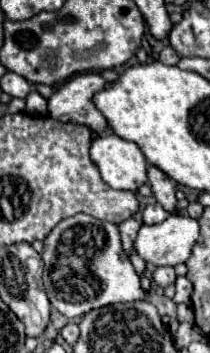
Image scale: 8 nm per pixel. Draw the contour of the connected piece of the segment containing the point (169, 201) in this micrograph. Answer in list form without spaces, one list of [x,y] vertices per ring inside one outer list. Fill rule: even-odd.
[[[150,165],[150,167],[148,167],[148,181],[150,181],[150,185],[152,185],[152,193],[154,193],[156,201],[158,201],[164,209],[174,211],[174,207],[176,207],[176,197],[174,197],[176,185],[170,181],[170,177],[168,177],[164,171],[160,171],[158,167]]]

